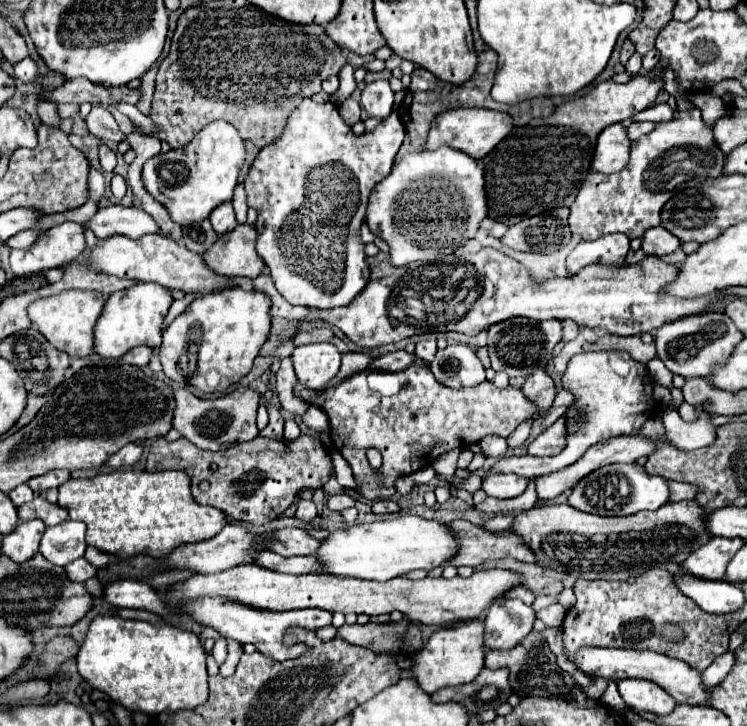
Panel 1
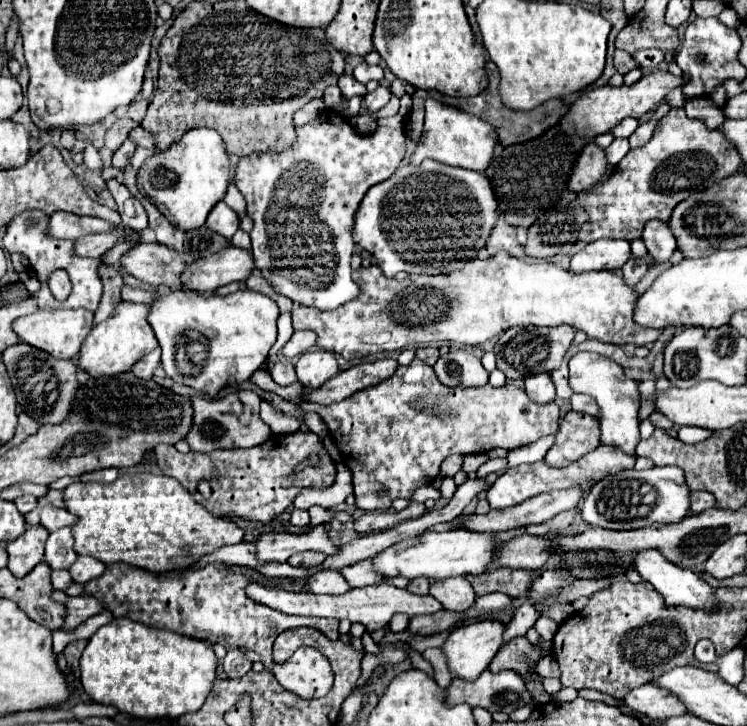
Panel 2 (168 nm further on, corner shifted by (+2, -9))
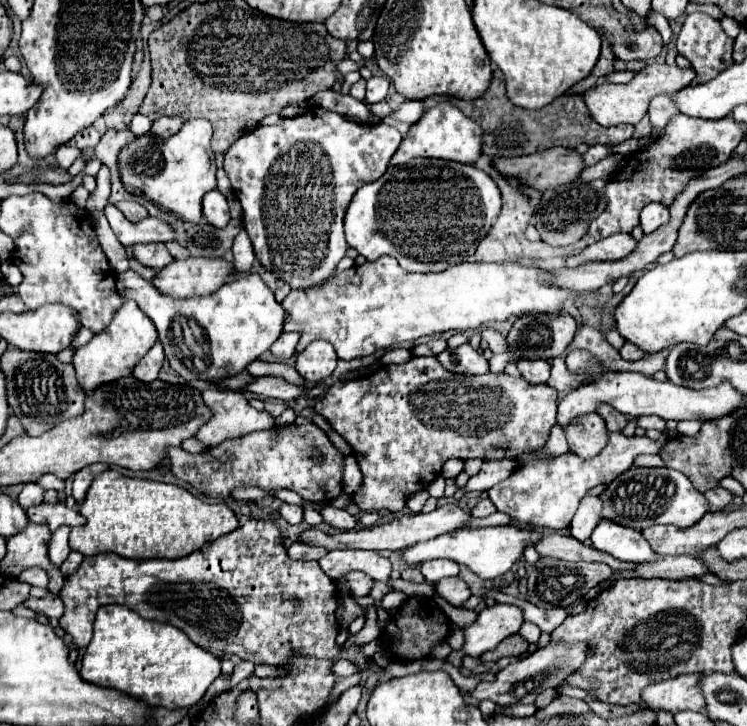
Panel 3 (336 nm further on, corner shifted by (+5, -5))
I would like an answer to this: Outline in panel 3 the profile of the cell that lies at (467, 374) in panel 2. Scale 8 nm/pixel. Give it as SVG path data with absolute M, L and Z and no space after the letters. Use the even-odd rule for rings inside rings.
M464 343L456 349L446 349L438 355L438 361L448 371L454 371L458 375L484 375L488 373L488 361L482 353L474 351L470 343Z

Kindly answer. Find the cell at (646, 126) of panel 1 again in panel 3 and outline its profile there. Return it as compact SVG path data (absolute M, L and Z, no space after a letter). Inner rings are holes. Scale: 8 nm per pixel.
M594 145L588 149L588 153L584 153L584 163L586 165L596 165L598 161L606 159L608 155L614 155L614 151L610 151L608 145Z

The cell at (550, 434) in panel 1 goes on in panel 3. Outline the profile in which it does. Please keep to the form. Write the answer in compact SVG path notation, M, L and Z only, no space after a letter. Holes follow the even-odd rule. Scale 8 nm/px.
M598 413L578 417L564 431L566 431L570 453L582 459L590 459L598 455L608 443L608 429Z

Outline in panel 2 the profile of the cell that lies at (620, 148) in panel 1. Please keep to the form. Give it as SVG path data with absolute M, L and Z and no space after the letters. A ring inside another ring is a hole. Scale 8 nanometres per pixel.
M589 143L581 149L567 187L569 191L583 191L585 187L595 185L605 171L607 171L605 151L595 143Z

